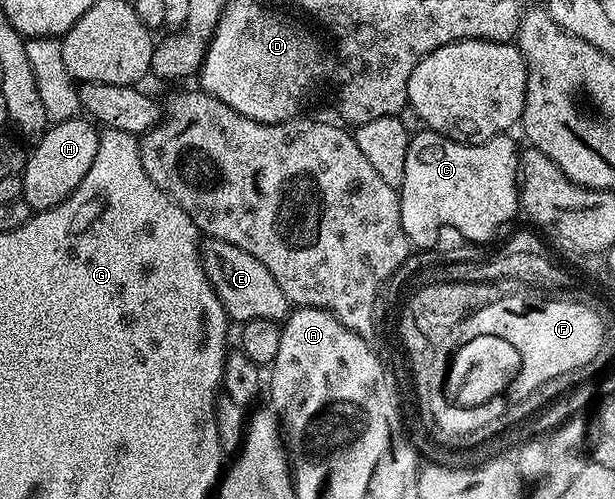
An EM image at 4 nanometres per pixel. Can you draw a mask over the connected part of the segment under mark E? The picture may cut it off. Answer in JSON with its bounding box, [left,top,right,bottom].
[199,239,291,326]

